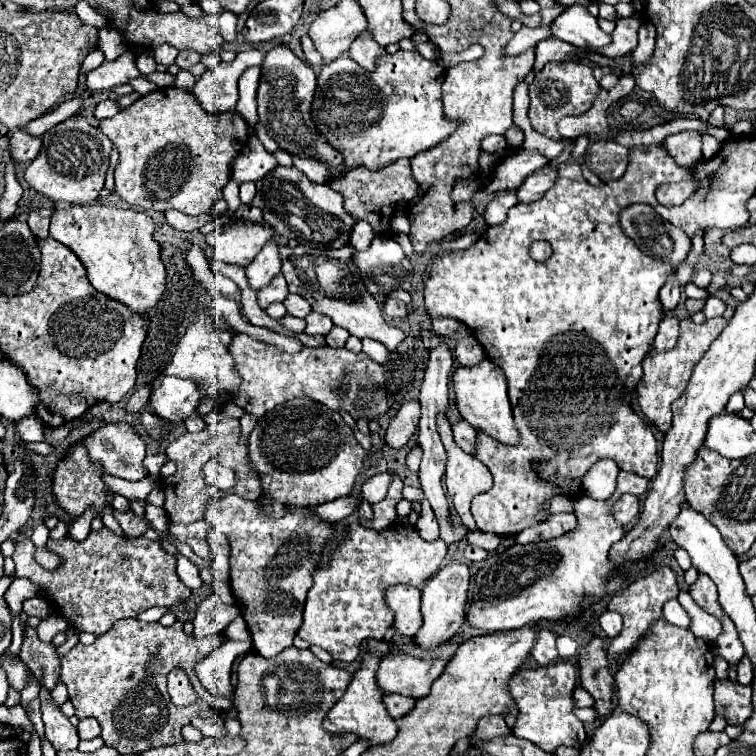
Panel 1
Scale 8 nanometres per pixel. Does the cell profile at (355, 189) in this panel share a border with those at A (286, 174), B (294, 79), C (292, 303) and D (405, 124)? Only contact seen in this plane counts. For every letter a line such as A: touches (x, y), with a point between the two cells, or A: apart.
A: touches (343, 201)
B: touches (338, 177)
C: apart
D: touches (377, 168)

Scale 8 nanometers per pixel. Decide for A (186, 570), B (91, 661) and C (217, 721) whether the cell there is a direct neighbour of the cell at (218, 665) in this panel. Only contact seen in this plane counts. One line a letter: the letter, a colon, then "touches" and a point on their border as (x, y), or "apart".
A: apart
B: touches (200, 679)
C: apart

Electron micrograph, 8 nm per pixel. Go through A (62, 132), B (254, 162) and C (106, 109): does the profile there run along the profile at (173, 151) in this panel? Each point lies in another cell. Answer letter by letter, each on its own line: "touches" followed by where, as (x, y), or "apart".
A: touches (105, 134)
B: touches (232, 163)
C: touches (110, 117)

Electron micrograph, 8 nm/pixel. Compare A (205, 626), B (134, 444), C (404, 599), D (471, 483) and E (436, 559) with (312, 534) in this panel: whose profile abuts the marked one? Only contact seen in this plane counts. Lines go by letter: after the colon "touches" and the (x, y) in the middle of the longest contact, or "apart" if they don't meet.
A: touches (239, 608)
B: apart
C: apart
D: apart
E: touches (306, 597)

